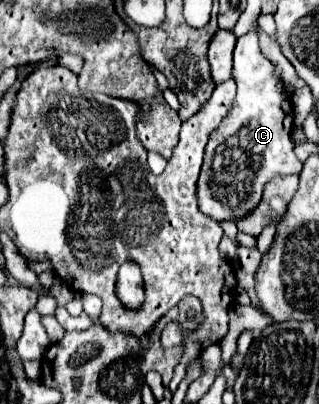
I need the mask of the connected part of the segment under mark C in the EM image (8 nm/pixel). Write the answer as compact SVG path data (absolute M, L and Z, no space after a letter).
M245 33L237 39L233 77L237 81L235 103L229 115L211 133L197 179L197 207L217 223L239 221L259 205L265 185L273 177L299 175L303 169L291 141L291 99L287 97L283 83L275 77L273 63L263 57L255 33Z

